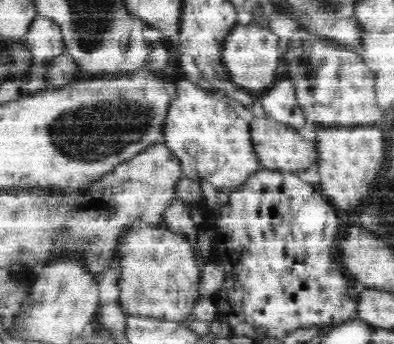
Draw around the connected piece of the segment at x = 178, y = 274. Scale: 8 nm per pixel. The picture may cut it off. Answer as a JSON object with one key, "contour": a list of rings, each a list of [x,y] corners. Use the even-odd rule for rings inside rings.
{"contour":[[[137,224],[124,237],[119,301],[128,315],[144,317],[166,316],[168,319],[190,321],[200,297],[202,264],[196,244],[188,235],[172,233],[161,225]]]}

